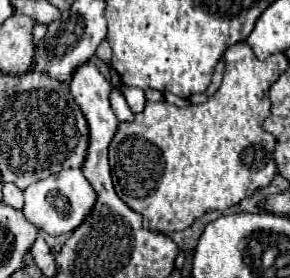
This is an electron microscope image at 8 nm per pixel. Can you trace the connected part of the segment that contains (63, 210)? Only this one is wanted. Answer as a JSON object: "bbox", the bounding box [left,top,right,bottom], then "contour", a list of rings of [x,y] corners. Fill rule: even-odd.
{"bbox":[23,168,97,234],"contour":[[[69,168],[31,184],[25,190],[23,214],[27,216],[29,222],[33,222],[39,230],[47,234],[65,234],[65,232],[73,232],[85,222],[85,218],[93,212],[95,202],[97,202],[97,192],[83,176],[83,172],[79,168],[77,170]]]}

